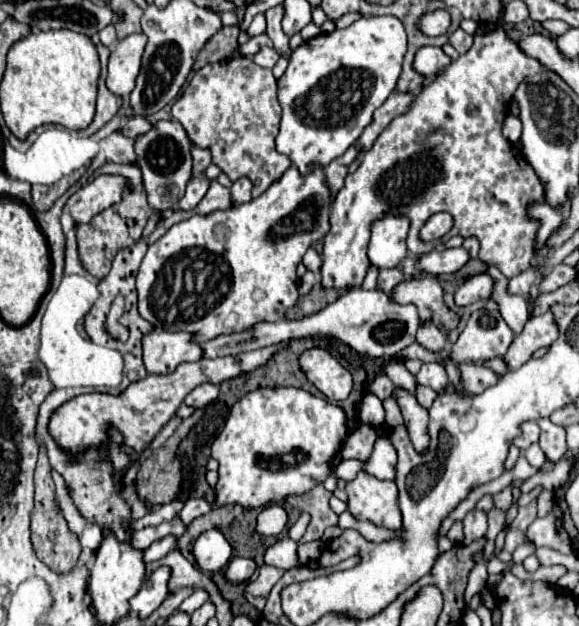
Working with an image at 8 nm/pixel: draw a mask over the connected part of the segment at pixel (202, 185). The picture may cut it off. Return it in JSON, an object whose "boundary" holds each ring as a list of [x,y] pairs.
{"boundary":[[[204,175],[192,177],[190,183],[188,183],[188,187],[186,187],[186,195],[178,203],[180,209],[194,209],[202,201],[204,193],[208,191],[208,185],[210,185],[210,181]]]}

